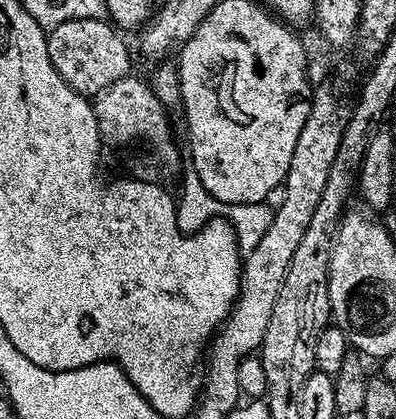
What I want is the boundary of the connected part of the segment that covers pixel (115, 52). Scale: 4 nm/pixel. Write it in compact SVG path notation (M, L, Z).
M68 20L59 26L48 29L47 32L47 54L51 58L51 66L77 92L86 98L92 98L97 93L107 90L115 82L119 82L123 77L130 75L129 68L129 48L125 45L125 40L112 23L105 20Z

